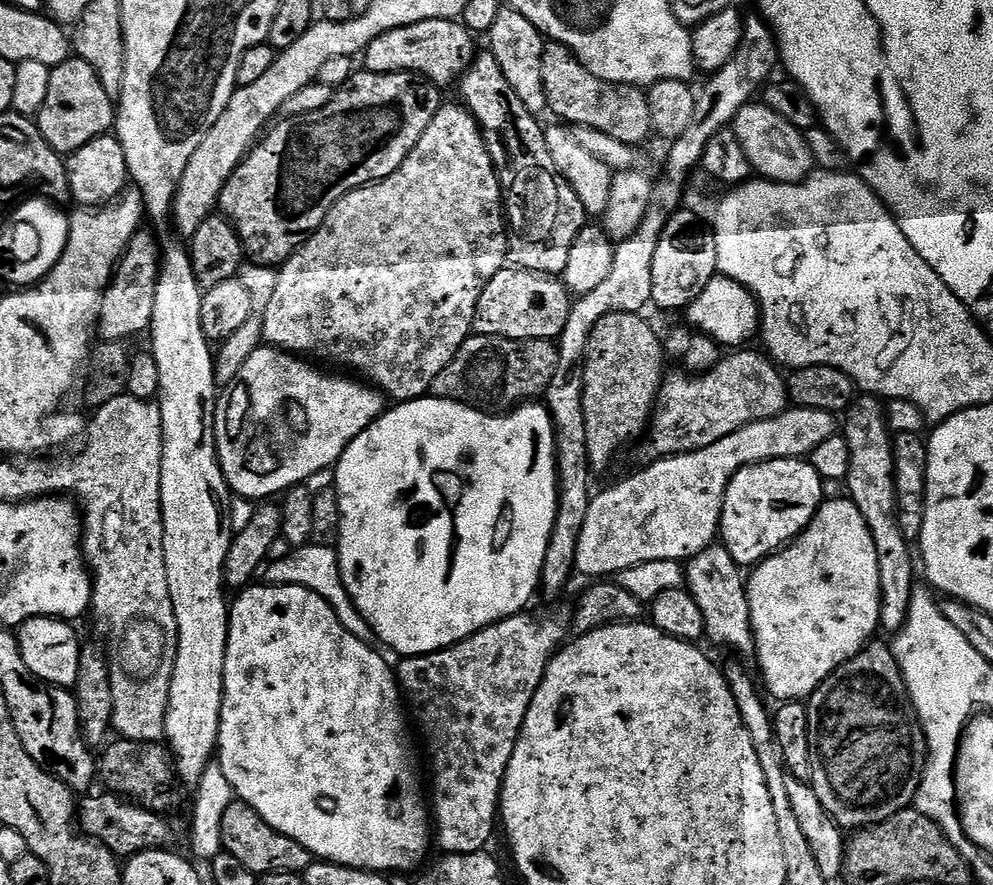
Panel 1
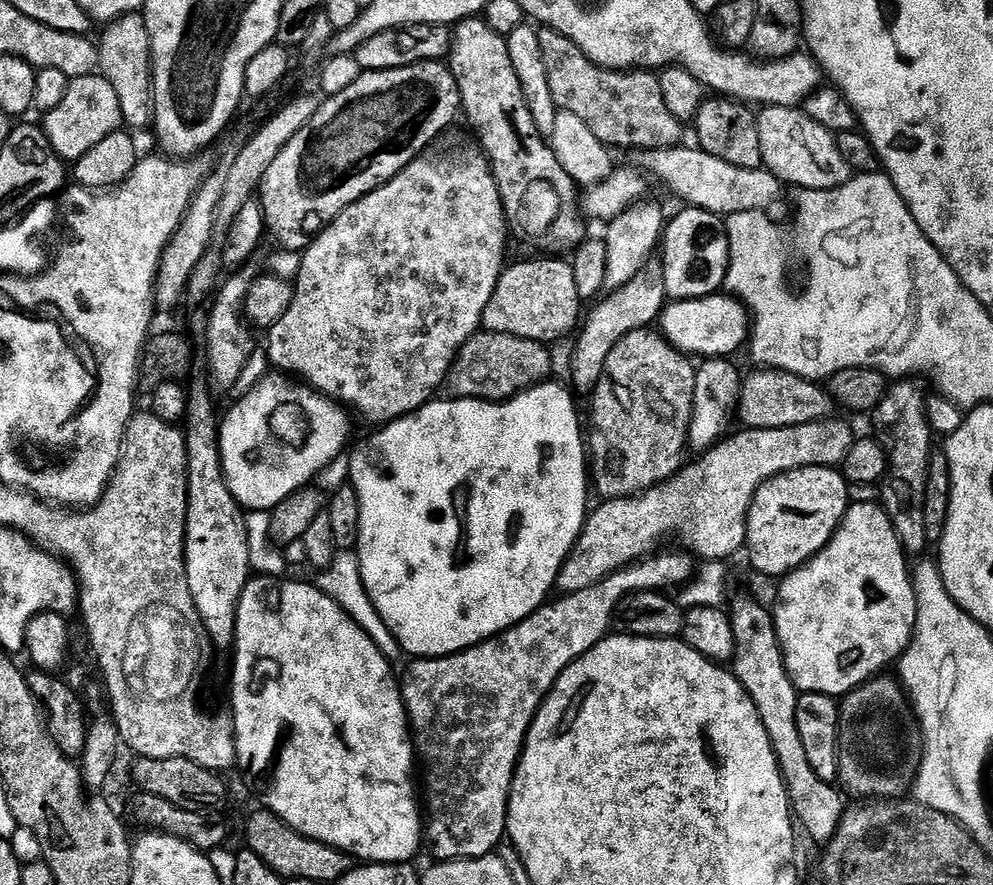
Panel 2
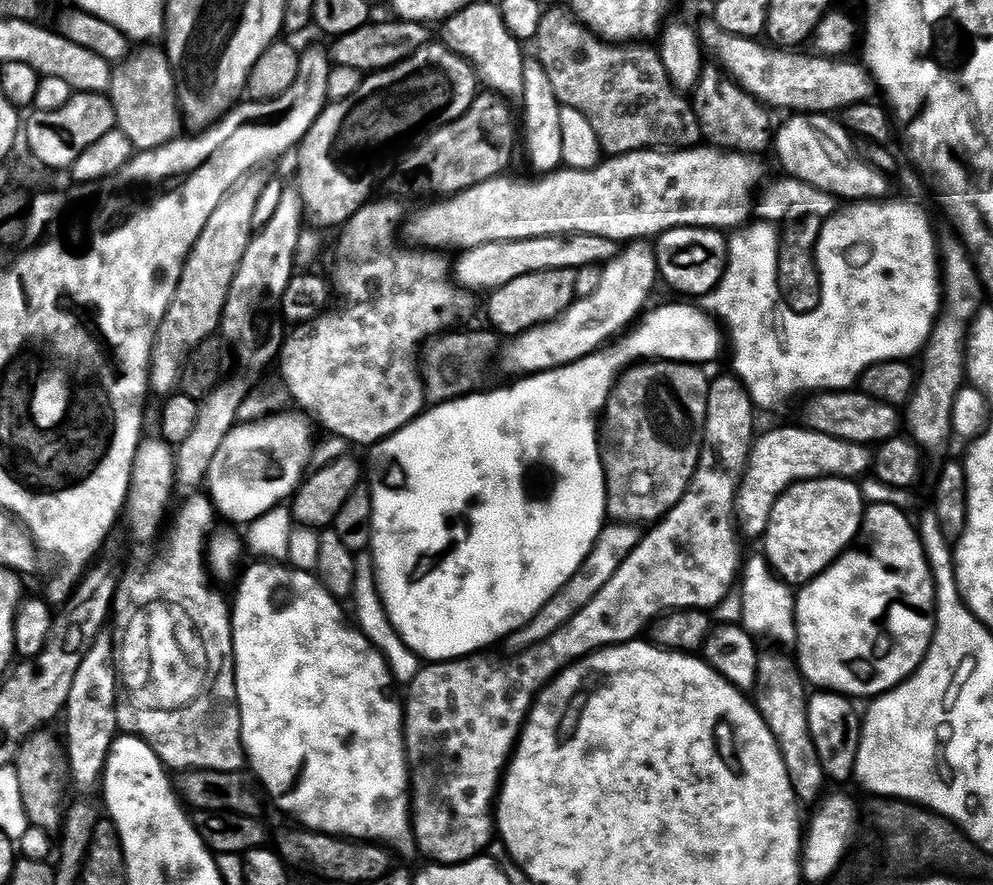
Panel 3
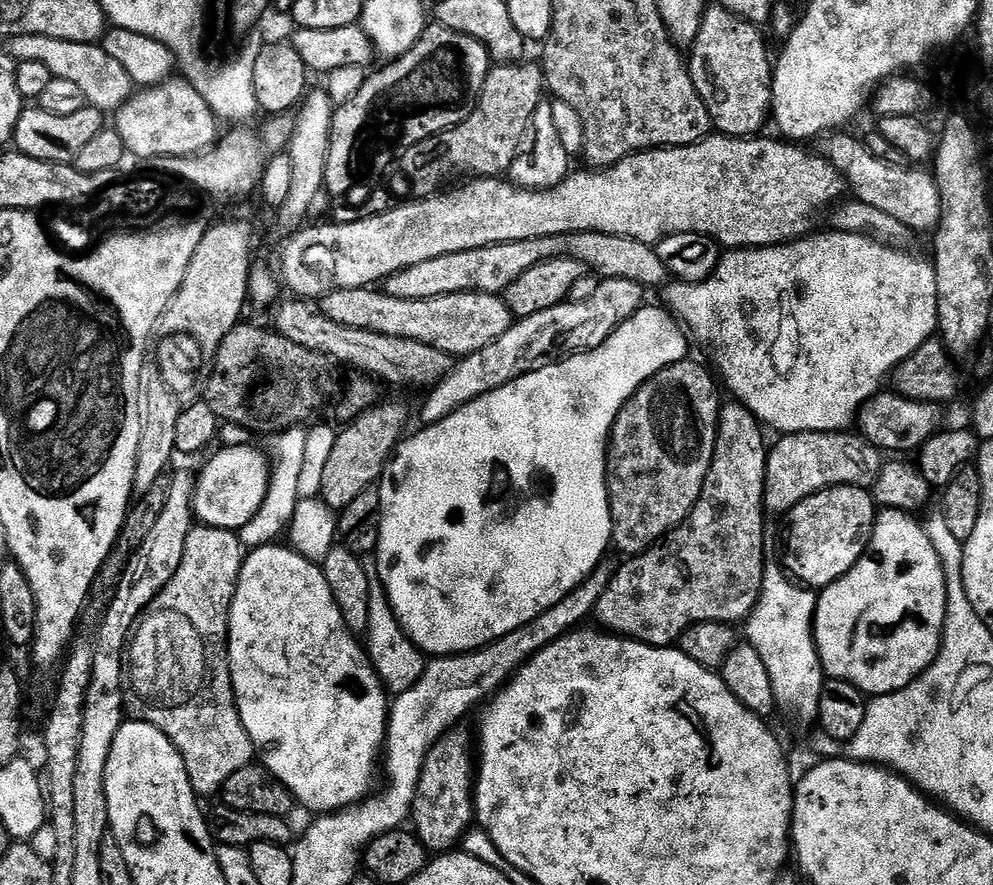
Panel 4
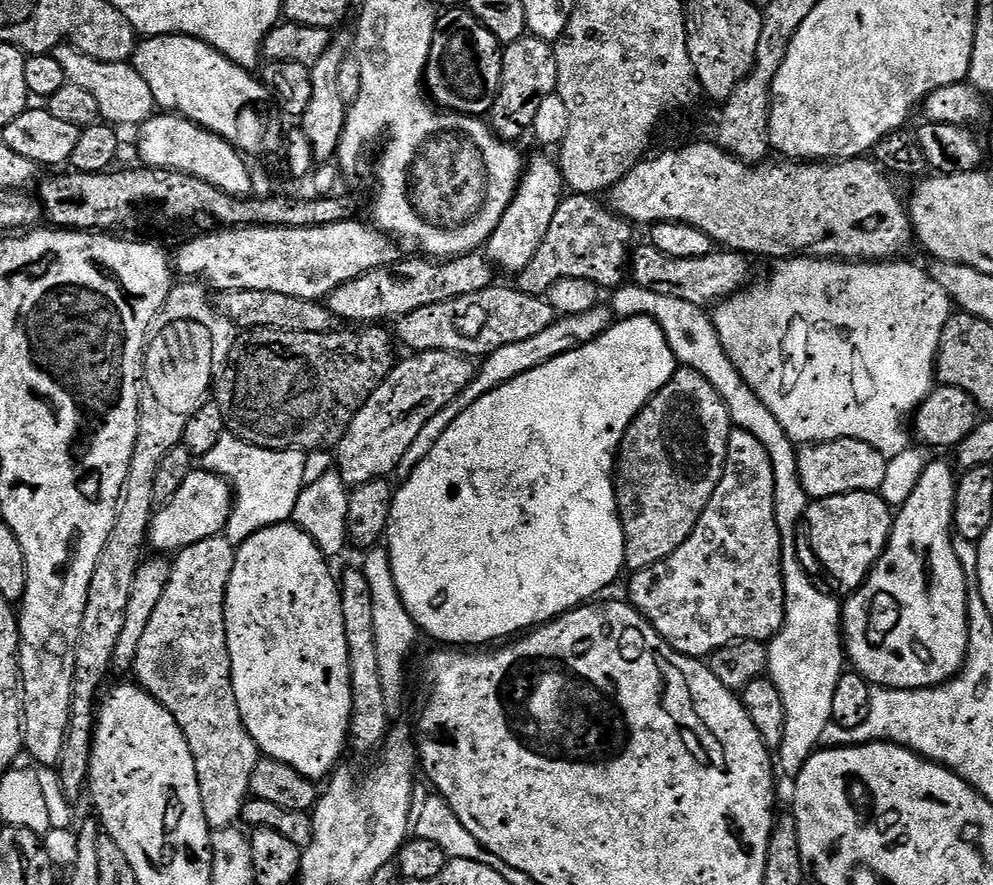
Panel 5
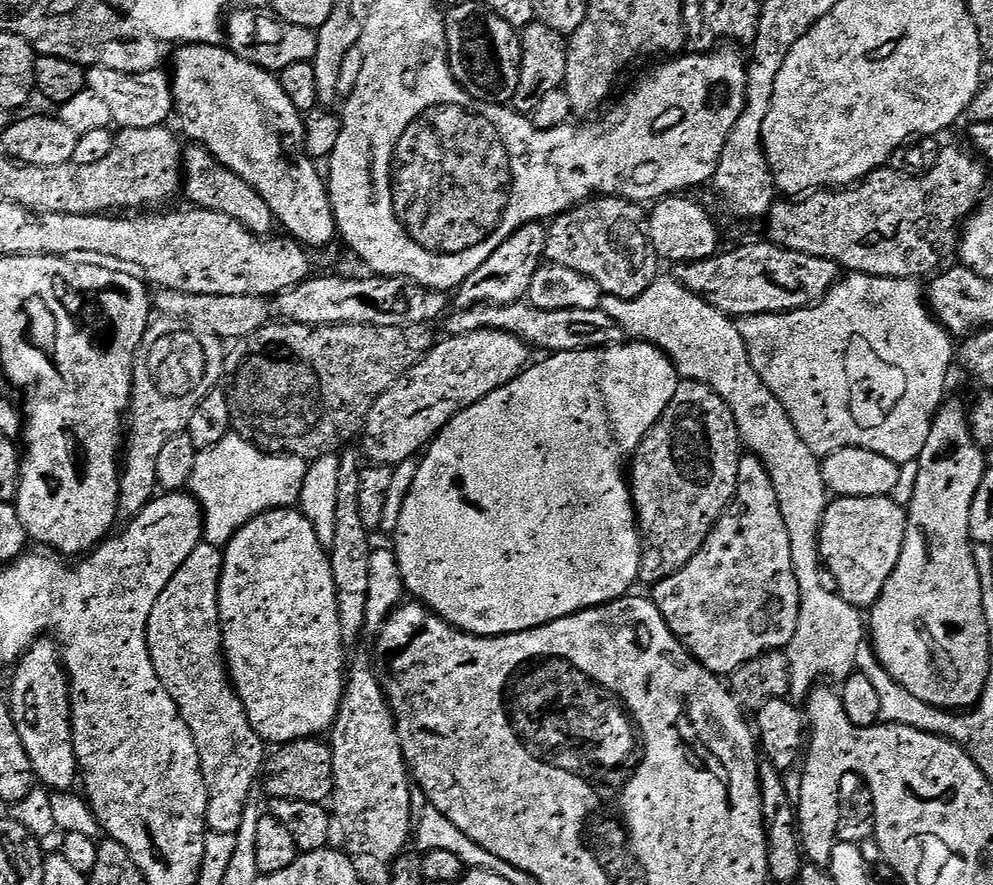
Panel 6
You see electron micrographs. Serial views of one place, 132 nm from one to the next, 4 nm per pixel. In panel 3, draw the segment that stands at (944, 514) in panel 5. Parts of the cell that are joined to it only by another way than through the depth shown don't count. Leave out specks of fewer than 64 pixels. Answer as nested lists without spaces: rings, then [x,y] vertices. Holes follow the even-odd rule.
[[[873,503],[865,511],[862,525],[863,535],[868,535],[868,552],[849,550],[843,556],[837,556],[836,562],[827,568],[821,576],[814,577],[809,584],[799,589],[796,598],[796,641],[794,656],[800,665],[800,674],[813,689],[840,692],[843,696],[859,698],[883,696],[891,688],[897,688],[903,680],[910,679],[920,668],[921,662],[932,645],[932,635],[936,632],[936,581],[932,578],[932,566],[928,563],[928,555],[924,552],[924,544],[915,523],[908,521],[907,511],[895,504]]]

